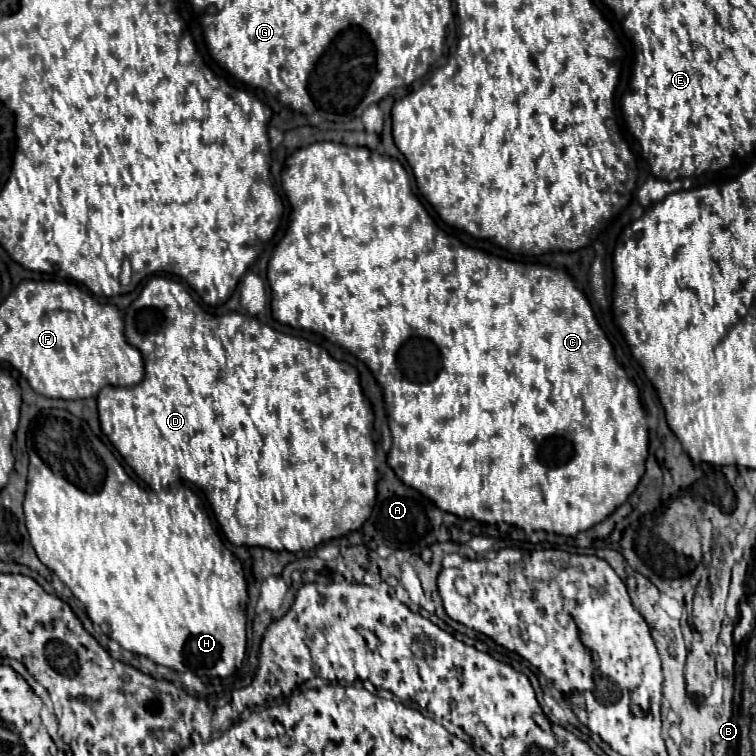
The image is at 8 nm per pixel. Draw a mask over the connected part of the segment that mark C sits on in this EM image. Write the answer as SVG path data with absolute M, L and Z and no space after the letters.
M313 143L309 147L297 149L285 163L283 173L281 173L281 183L283 189L287 193L287 199L291 203L291 221L289 221L289 229L285 233L285 237L279 241L279 245L275 247L271 259L269 259L269 267L267 267L267 279L271 285L271 311L273 317L285 325L297 327L297 329L307 329L313 333L323 335L325 339L345 347L347 351L351 351L353 355L357 355L375 375L375 379L379 381L379 385L383 387L383 395L385 395L385 403L387 403L387 413L389 413L389 429L393 435L393 447L389 451L387 463L389 467L395 471L395 475L409 487L421 491L425 497L429 497L439 509L449 511L453 515L459 515L463 519L477 519L483 523L507 523L507 525L517 525L521 529L543 529L543 531L553 531L553 533L561 533L561 535L577 535L579 531L585 531L597 523L601 523L607 515L611 515L619 505L625 503L625 499L635 491L641 475L645 473L645 459L647 459L647 445L649 445L649 433L647 433L647 421L645 421L645 409L639 401L639 389L637 385L627 377L627 373L623 371L623 367L617 363L615 353L613 353L613 345L607 339L605 331L601 329L599 321L595 319L595 313L591 309L591 303L587 301L587 297L575 287L573 277L559 267L545 267L545 265L533 265L533 263L521 263L521 261L511 261L511 259L503 259L497 255L489 255L481 249L473 249L467 247L461 239L451 237L449 233L441 231L433 217L427 213L427 209L423 207L423 203L417 199L417 195L411 189L409 183L409 175L403 169L403 165L393 159L393 157L383 157L379 153L373 153L367 147L347 147L341 143Z

